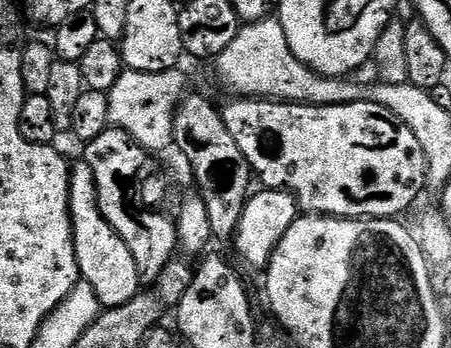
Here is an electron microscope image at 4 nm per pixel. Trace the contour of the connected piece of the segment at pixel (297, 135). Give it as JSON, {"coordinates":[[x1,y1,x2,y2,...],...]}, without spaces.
{"coordinates":[[233,98,229,105,221,108,221,117,231,130,239,150,243,150,243,158,247,158,253,175,266,188,281,188,284,192,291,192,297,200,298,209,311,216,340,216,347,220,384,220,397,218,413,204,413,199,420,192,426,191,427,158,423,154,423,146,419,146,419,138,411,134,411,130,387,106,379,106,375,102,351,102,350,104,336,104,335,106,315,106,314,104,286,104,279,100,263,100,260,98]]}

